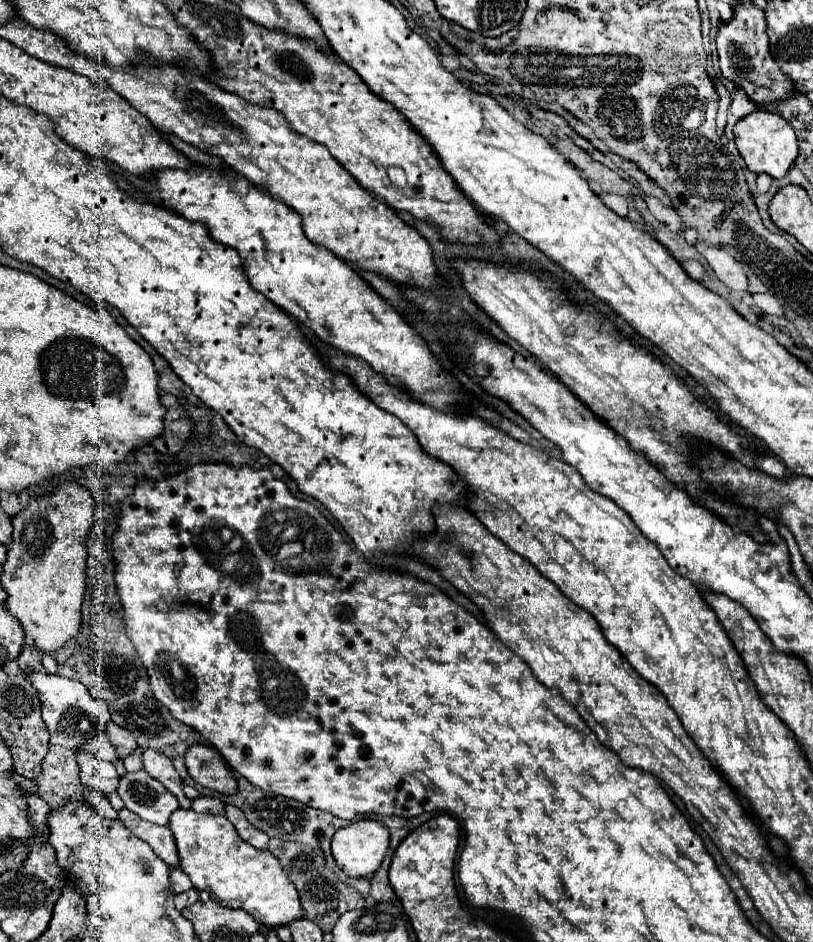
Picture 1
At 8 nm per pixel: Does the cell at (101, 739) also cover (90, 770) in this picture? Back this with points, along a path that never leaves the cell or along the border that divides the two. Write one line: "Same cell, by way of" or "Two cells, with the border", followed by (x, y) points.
Two cells, with the border (76, 753), (89, 753), (98, 756), (99, 758), (108, 760), (109, 762), (115, 763)

